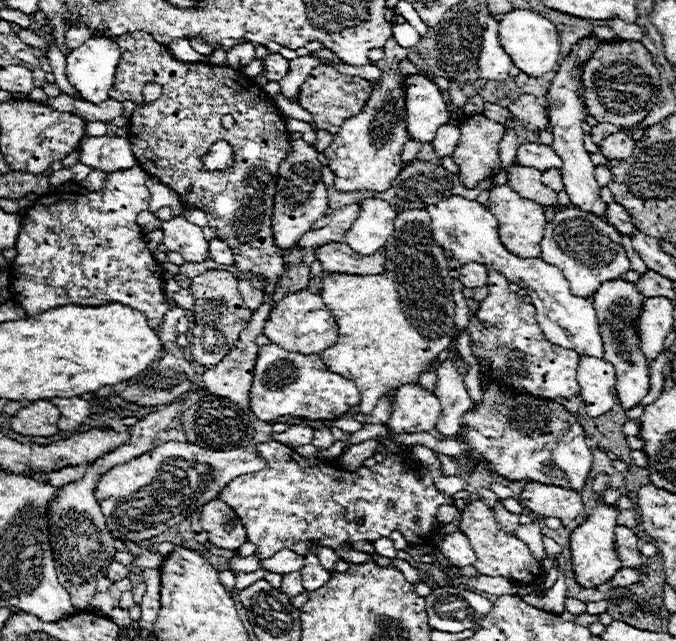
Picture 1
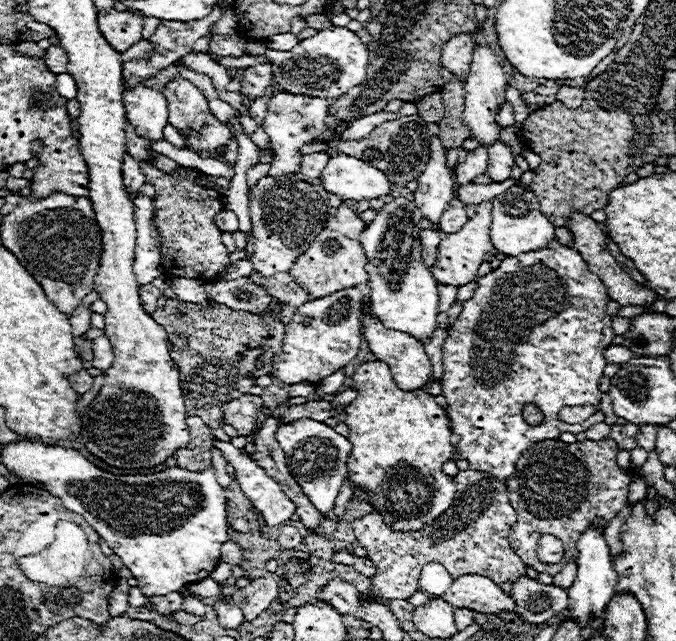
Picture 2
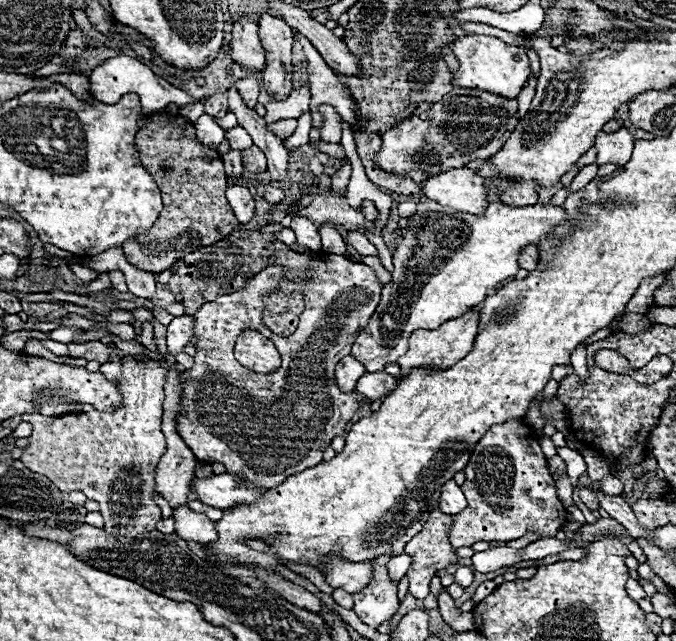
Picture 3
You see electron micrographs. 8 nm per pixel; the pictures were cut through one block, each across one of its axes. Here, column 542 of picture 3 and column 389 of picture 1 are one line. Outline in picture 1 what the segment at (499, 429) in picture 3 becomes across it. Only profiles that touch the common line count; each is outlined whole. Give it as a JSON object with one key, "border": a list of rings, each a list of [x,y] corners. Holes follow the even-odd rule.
{"border":[[[262,442],[260,456],[268,460],[268,466],[232,480],[232,484],[224,486],[220,498],[240,516],[248,540],[258,546],[256,556],[262,560],[282,548],[290,548],[294,542],[314,540],[312,550],[306,554],[306,564],[300,570],[306,592],[322,588],[331,576],[316,558],[316,546],[338,548],[344,542],[372,542],[384,538],[386,528],[402,532],[408,542],[424,544],[438,524],[436,508],[440,504],[452,504],[452,496],[438,494],[428,472],[422,470],[422,478],[414,476],[418,466],[406,456],[406,450],[386,454],[382,464],[374,468],[362,466],[356,472],[330,468],[320,458],[304,458],[280,442]]]}

